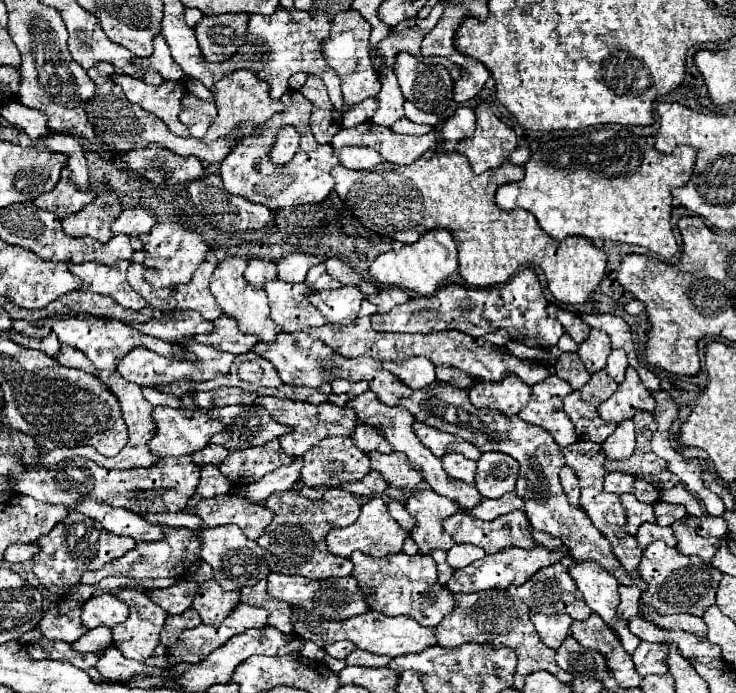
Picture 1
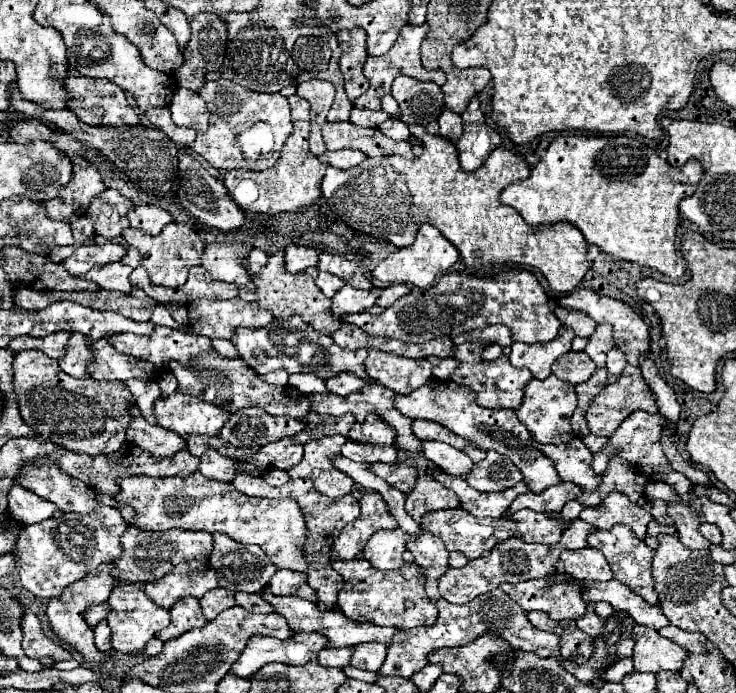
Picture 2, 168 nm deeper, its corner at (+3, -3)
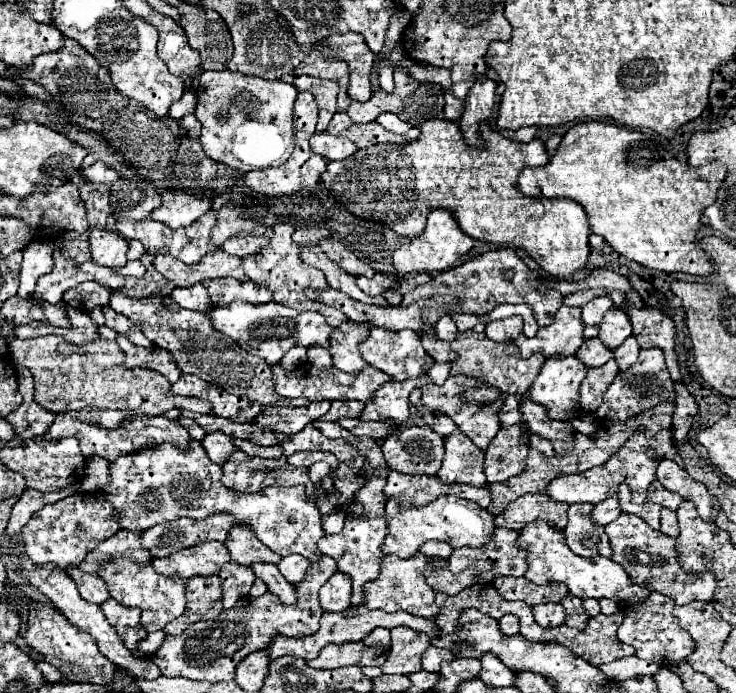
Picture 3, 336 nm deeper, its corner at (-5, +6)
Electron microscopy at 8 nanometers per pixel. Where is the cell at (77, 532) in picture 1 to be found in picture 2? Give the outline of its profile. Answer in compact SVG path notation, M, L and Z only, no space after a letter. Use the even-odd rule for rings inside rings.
M103 504L89 514L57 512L49 520L23 526L15 544L21 584L41 598L59 596L71 582L87 576L87 572L95 570L99 564L117 560L121 556L123 548L119 538L125 528L127 522L123 516L119 516L119 510Z

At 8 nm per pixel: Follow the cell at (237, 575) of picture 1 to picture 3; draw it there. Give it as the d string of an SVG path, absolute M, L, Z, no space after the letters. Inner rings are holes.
M239 525L233 527L229 531L229 539L225 541L225 547L229 549L231 561L243 567L251 567L253 563L277 565L281 561L281 557L275 555L267 545L263 545L253 533L249 533L247 527L239 527Z

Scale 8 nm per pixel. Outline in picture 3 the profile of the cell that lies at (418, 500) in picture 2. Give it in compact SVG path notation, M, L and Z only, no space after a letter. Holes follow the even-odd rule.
M455 431L445 439L443 465L437 471L441 483L465 483L473 487L483 487L487 483L483 475L483 455L479 447L471 443L461 431Z

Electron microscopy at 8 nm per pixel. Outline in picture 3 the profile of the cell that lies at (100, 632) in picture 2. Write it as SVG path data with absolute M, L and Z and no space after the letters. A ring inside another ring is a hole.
M109 599L101 605L107 621L115 627L119 637L123 639L127 649L137 649L137 643L145 639L145 631L139 627L139 609L127 609L121 603L115 603L115 599Z

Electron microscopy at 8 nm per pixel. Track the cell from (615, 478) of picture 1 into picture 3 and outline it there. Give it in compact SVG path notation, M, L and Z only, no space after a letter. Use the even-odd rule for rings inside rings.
M637 429L627 443L601 467L593 467L591 471L579 473L579 475L559 475L557 479L551 481L551 485L547 487L545 495L549 499L561 501L561 503L601 503L603 499L609 499L615 491L619 483L627 483L631 489L631 499L635 503L643 503L645 495L647 495L647 487L657 479L655 471L657 471L659 459L655 455L655 451L649 447L643 429Z

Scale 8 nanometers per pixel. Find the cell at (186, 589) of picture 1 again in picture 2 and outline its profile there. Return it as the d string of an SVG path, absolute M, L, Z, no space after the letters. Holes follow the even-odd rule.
M191 560L177 564L167 576L149 582L145 586L145 594L155 600L163 608L171 608L183 596L201 598L205 592L217 586L217 576L211 564Z

